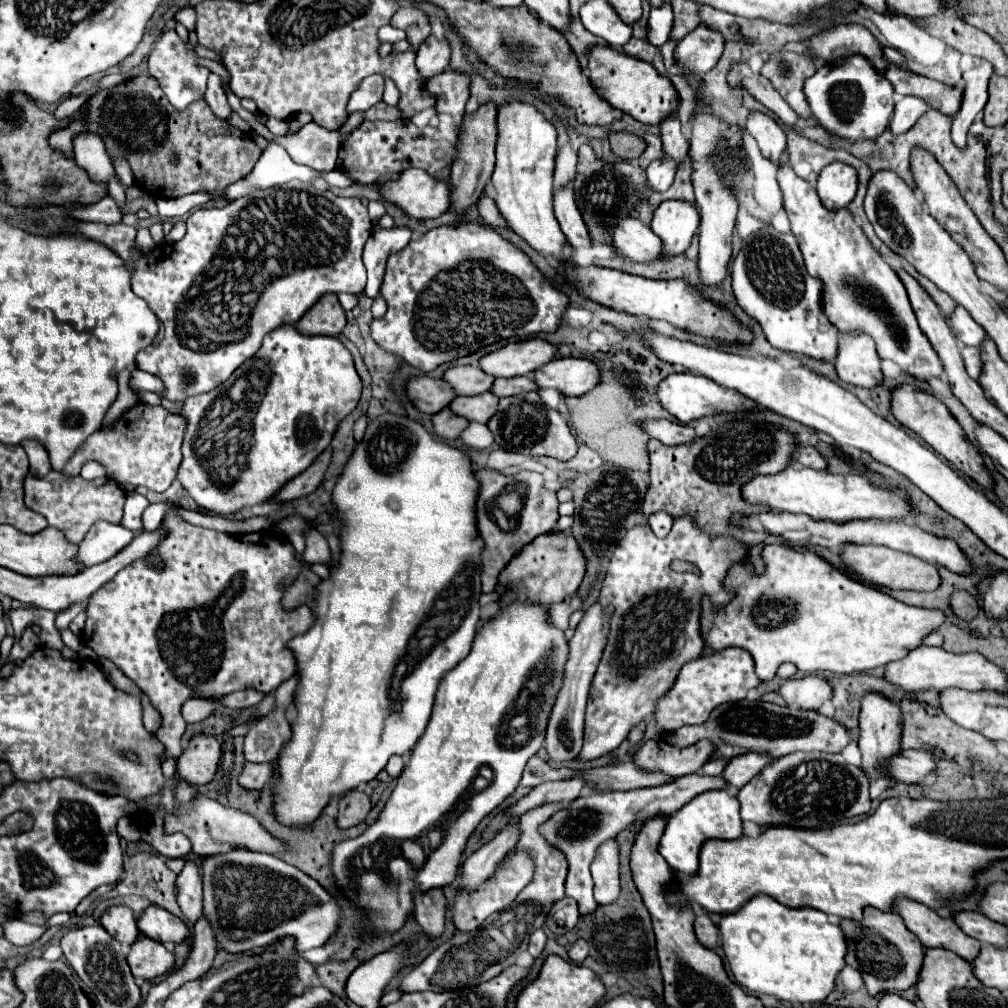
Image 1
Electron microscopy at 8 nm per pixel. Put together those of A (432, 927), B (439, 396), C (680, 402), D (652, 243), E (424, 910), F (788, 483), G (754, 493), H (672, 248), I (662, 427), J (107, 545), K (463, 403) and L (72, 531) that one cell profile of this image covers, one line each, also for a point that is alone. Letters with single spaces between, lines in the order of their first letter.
A E
B
C
D
F G
H
I
J
K
L

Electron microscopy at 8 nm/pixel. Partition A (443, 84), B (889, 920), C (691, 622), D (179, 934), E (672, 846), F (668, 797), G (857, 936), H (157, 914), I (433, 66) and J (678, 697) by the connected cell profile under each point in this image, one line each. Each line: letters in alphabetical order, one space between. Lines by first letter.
A
B G
C
D H
E
F
I
J

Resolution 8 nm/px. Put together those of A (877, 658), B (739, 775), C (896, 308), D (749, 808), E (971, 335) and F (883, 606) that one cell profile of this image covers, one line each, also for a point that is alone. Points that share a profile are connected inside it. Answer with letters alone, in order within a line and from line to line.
A F
B
C
D
E

